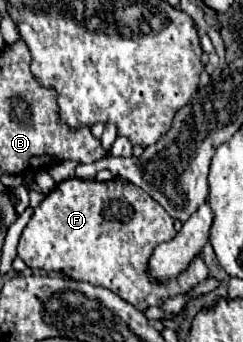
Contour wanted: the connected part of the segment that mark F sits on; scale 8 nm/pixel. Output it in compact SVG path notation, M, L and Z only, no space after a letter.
M69 178L59 182L35 208L35 214L21 234L17 256L33 270L63 272L73 280L103 286L137 310L145 310L149 306L161 306L165 298L189 292L209 274L205 262L195 258L191 266L171 282L153 284L149 280L147 260L151 252L173 236L173 218L135 184L121 178L109 182Z

